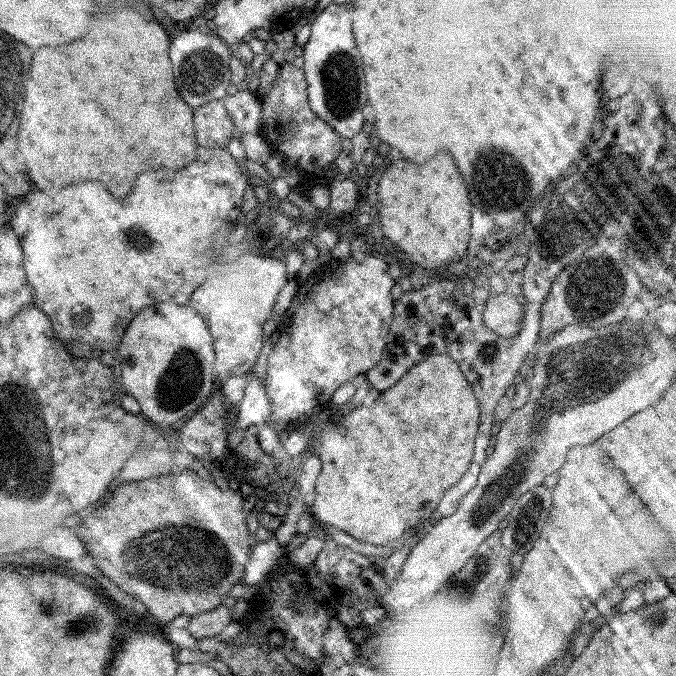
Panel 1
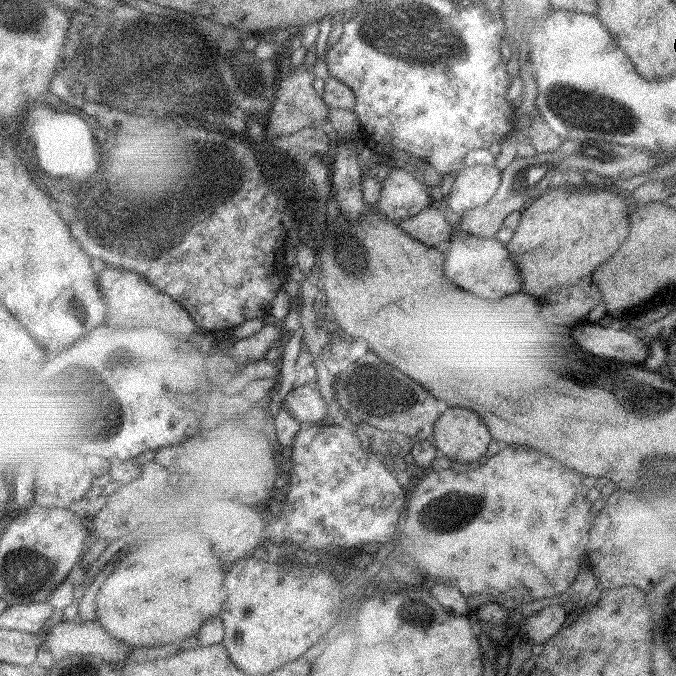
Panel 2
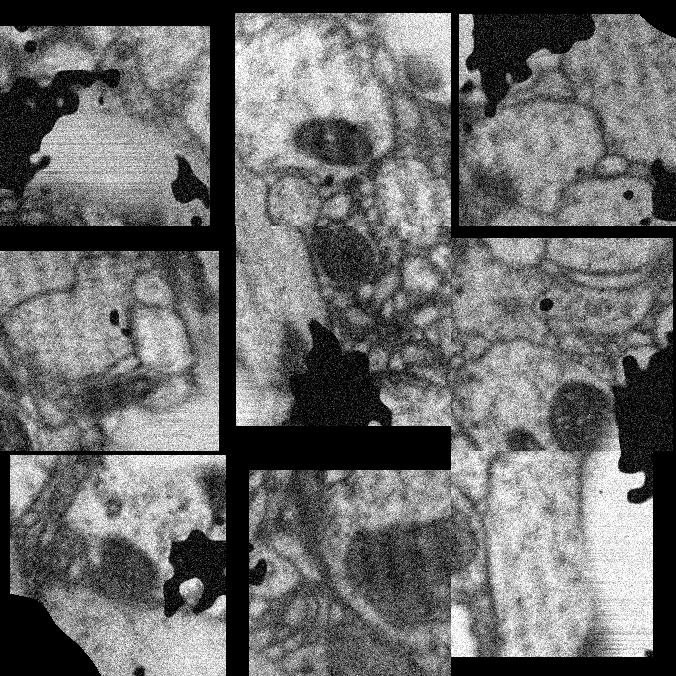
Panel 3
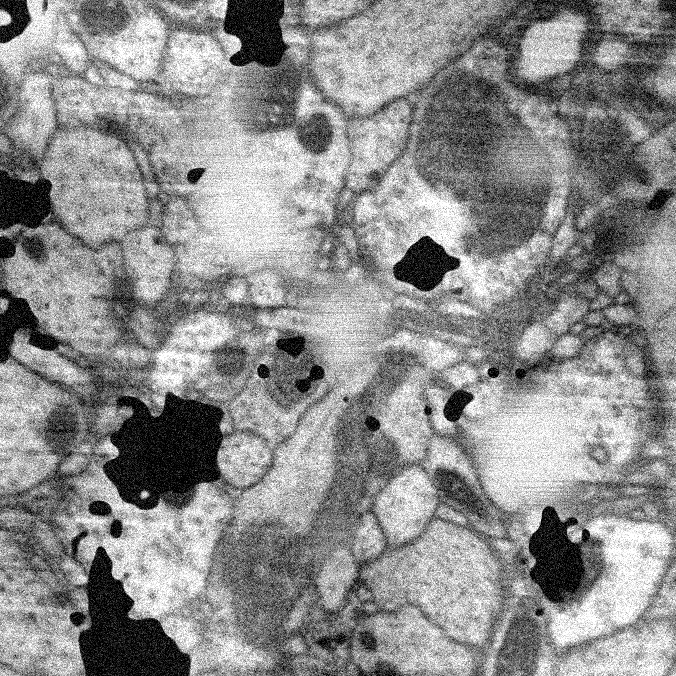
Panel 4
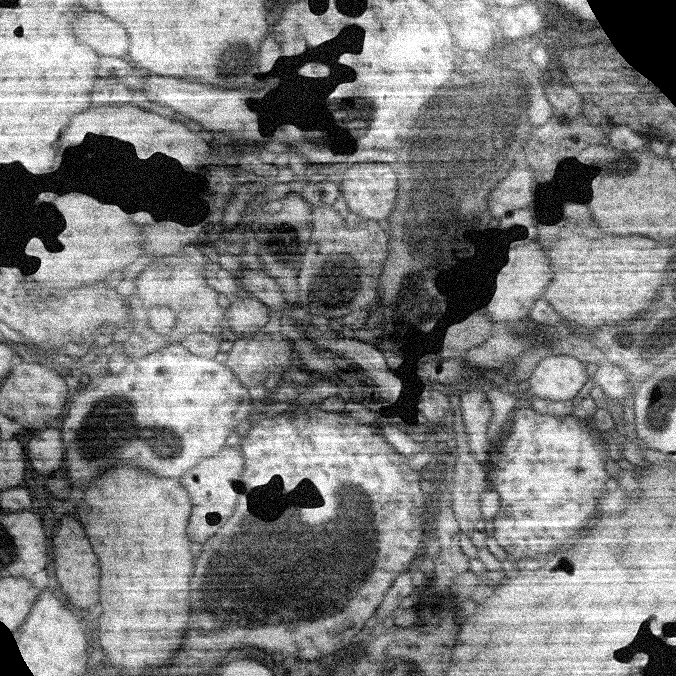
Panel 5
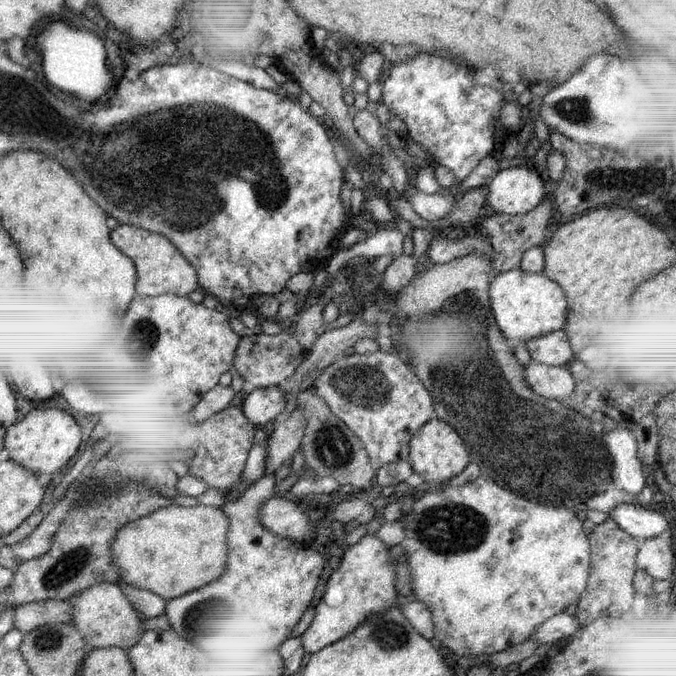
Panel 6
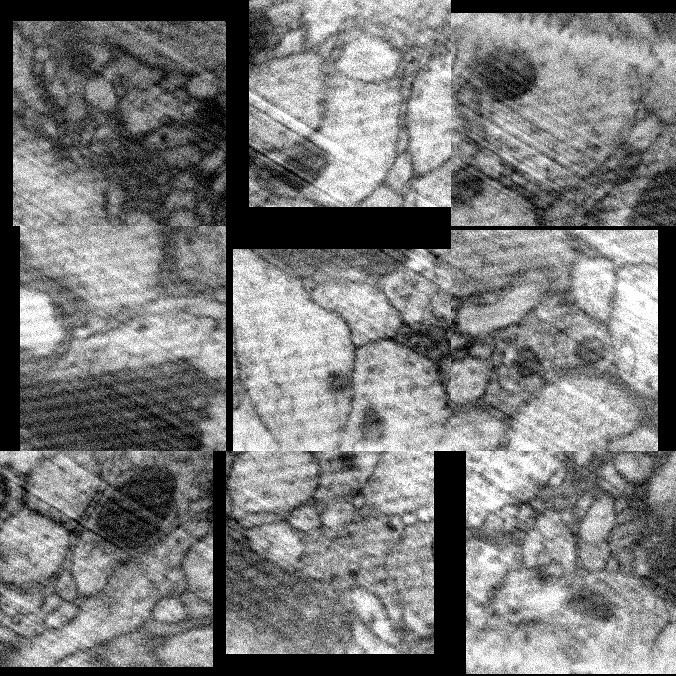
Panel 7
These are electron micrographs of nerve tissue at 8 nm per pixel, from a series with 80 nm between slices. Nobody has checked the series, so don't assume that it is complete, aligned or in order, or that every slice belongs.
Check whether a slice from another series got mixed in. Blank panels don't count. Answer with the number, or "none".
1

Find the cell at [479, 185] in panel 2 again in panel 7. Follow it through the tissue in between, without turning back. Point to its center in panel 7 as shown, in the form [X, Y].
[464, 380]

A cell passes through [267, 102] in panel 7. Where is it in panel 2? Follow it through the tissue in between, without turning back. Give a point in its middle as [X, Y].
[161, 593]

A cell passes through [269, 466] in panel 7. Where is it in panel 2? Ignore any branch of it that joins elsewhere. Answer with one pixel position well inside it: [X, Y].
[481, 267]

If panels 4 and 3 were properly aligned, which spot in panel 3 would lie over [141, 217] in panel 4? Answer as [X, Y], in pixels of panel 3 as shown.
[540, 246]

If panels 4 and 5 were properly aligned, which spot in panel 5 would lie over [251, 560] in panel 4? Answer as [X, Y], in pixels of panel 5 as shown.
[455, 131]

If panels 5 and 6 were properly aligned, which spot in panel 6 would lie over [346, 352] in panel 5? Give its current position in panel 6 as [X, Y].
[339, 322]

